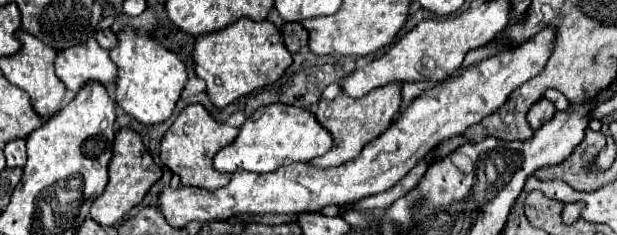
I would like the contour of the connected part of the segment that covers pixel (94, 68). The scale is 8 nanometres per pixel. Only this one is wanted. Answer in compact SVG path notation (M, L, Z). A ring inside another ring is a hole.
M89 39L83 45L59 51L55 59L55 73L69 91L77 93L91 79L111 85L115 81L117 67L109 59L109 51L95 39Z

